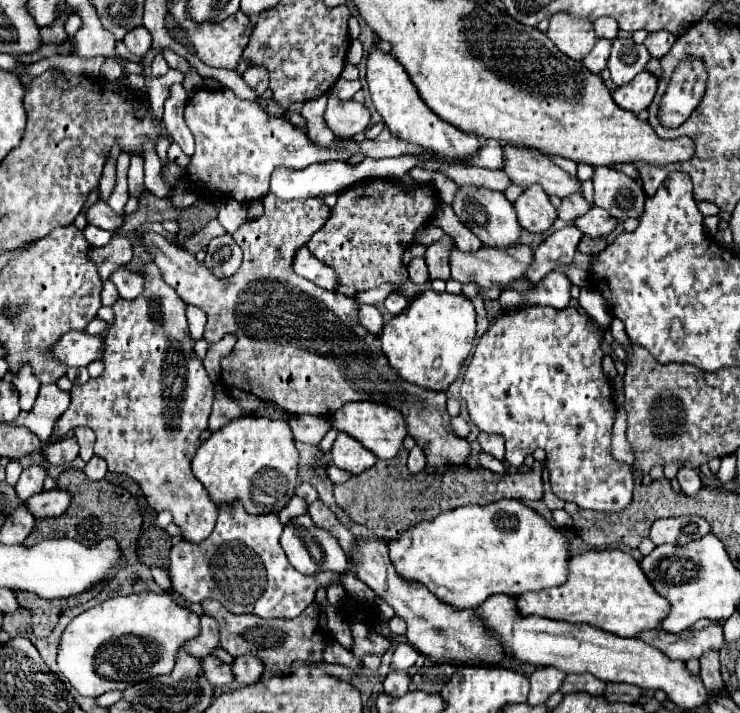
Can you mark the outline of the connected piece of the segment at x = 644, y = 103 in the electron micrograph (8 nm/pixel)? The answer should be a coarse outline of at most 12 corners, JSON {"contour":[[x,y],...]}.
{"contour":[[641,71],[613,91],[613,101],[625,111],[649,107],[657,77]]}

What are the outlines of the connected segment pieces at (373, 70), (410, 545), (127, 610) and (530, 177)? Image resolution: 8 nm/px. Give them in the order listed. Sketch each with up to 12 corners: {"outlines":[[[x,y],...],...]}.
{"outlines":[[[371,45],[367,85],[383,123],[447,159],[477,135],[425,105],[405,67]],[[521,501],[463,505],[389,543],[461,611],[567,581],[569,543]],[[115,595],[63,631],[57,665],[89,697],[169,675],[199,617]],[[509,145],[507,169],[515,185],[539,183],[561,199],[583,195],[579,179],[539,151]]]}

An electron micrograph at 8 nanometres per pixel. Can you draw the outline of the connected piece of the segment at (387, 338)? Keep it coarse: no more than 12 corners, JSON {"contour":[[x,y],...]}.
{"contour":[[423,291],[381,329],[389,365],[445,391],[475,339],[465,295]]}

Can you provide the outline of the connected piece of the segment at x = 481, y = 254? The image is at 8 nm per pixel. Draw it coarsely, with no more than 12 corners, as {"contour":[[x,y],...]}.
{"contour":[[527,245],[449,253],[451,277],[481,289],[525,277]]}

